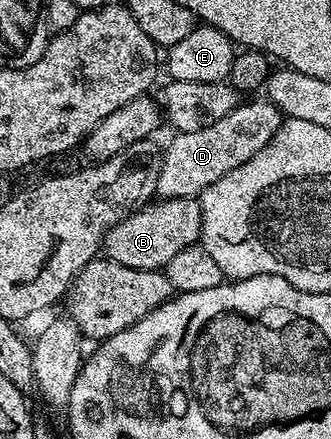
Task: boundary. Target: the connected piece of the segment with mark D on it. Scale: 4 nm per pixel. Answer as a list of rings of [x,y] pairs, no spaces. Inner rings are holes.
[[[267,99],[261,101],[245,100],[230,115],[218,119],[218,123],[210,123],[210,127],[202,127],[202,131],[176,133],[173,141],[165,148],[160,162],[160,174],[156,184],[156,197],[199,198],[206,187],[210,187],[218,179],[222,179],[234,167],[245,165],[254,155],[276,137],[282,127],[282,114]]]

